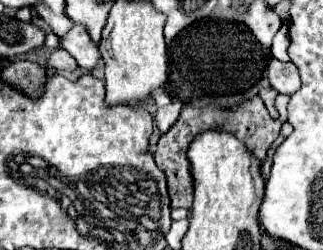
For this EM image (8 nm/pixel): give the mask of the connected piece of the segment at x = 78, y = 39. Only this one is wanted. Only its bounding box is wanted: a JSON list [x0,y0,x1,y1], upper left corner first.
[61,25,101,71]

